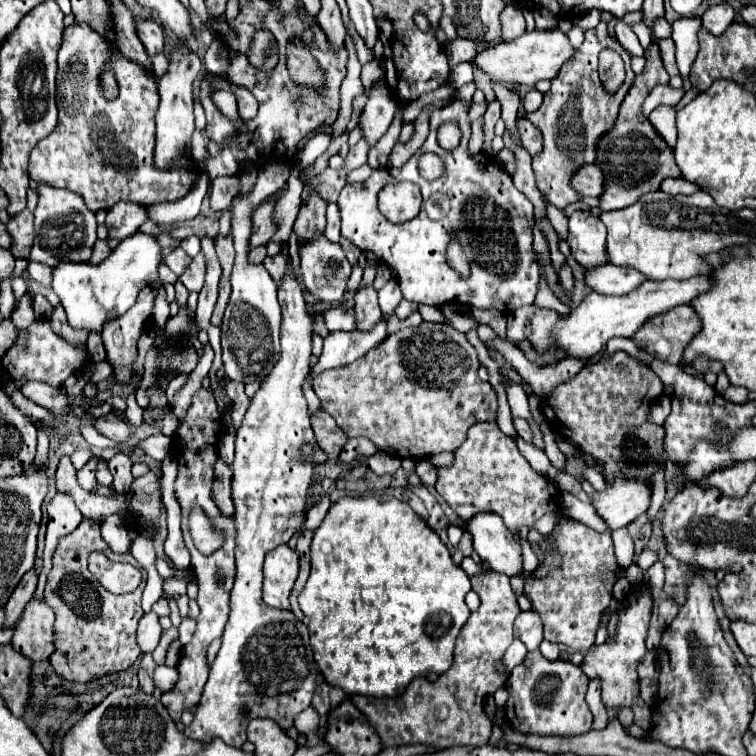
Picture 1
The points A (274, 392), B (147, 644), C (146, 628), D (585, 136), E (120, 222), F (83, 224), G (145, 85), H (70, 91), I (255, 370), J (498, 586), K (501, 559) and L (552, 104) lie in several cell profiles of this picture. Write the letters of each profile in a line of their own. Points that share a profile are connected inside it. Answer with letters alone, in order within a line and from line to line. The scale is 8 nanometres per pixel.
A
B C
D L
E
F
G H
I
J
K

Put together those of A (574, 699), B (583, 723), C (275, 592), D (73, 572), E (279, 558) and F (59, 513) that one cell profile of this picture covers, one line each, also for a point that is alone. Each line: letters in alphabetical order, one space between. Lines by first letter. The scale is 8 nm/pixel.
A B
C E
D
F

